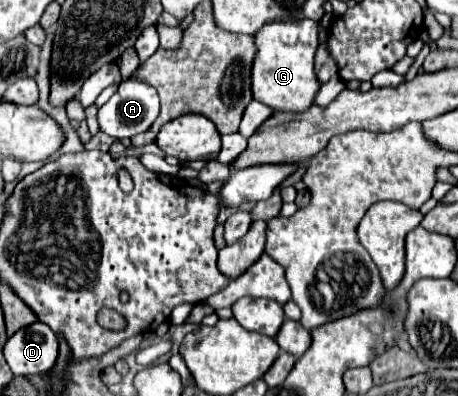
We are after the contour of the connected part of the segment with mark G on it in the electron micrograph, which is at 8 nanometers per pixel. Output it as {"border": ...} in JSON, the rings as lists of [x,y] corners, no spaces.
{"border":[[[293,20],[291,24],[275,22],[263,26],[255,34],[257,54],[251,66],[253,100],[273,110],[289,110],[289,112],[301,112],[313,104],[313,98],[321,86],[313,70],[315,52],[319,44],[317,34],[319,24],[313,20]]]}

